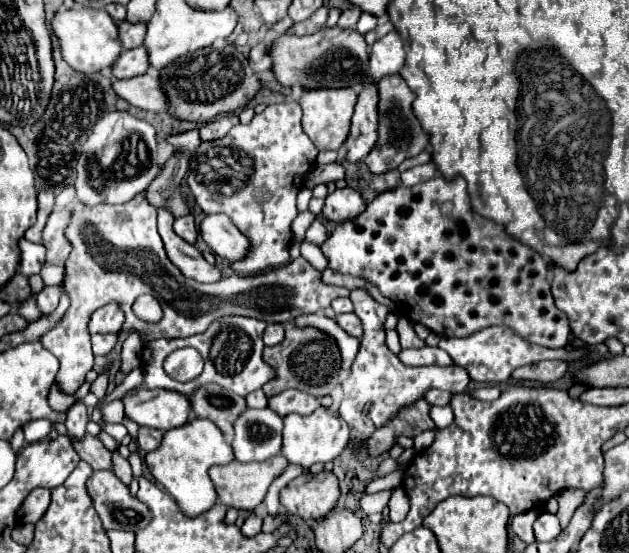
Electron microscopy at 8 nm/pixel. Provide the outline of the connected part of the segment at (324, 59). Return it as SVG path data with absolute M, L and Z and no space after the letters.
M324 27L314 35L282 35L274 39L270 49L274 61L274 73L286 87L302 83L302 87L356 87L364 81L368 69L368 45L364 37L352 29Z

